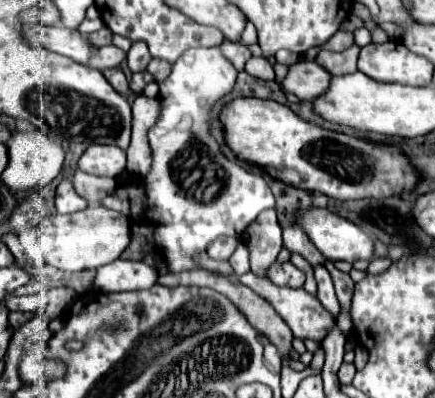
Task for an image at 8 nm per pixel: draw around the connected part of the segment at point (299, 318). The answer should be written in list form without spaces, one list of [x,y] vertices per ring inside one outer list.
[[[246,273],[240,277],[240,283],[248,285],[252,291],[256,291],[260,297],[264,297],[274,309],[276,313],[286,321],[286,325],[292,329],[294,337],[298,339],[314,339],[314,341],[322,341],[326,337],[326,331],[330,331],[330,327],[334,327],[336,319],[322,307],[322,303],[306,293],[304,289],[290,289],[290,287],[278,287],[268,279],[262,279],[254,273]]]

